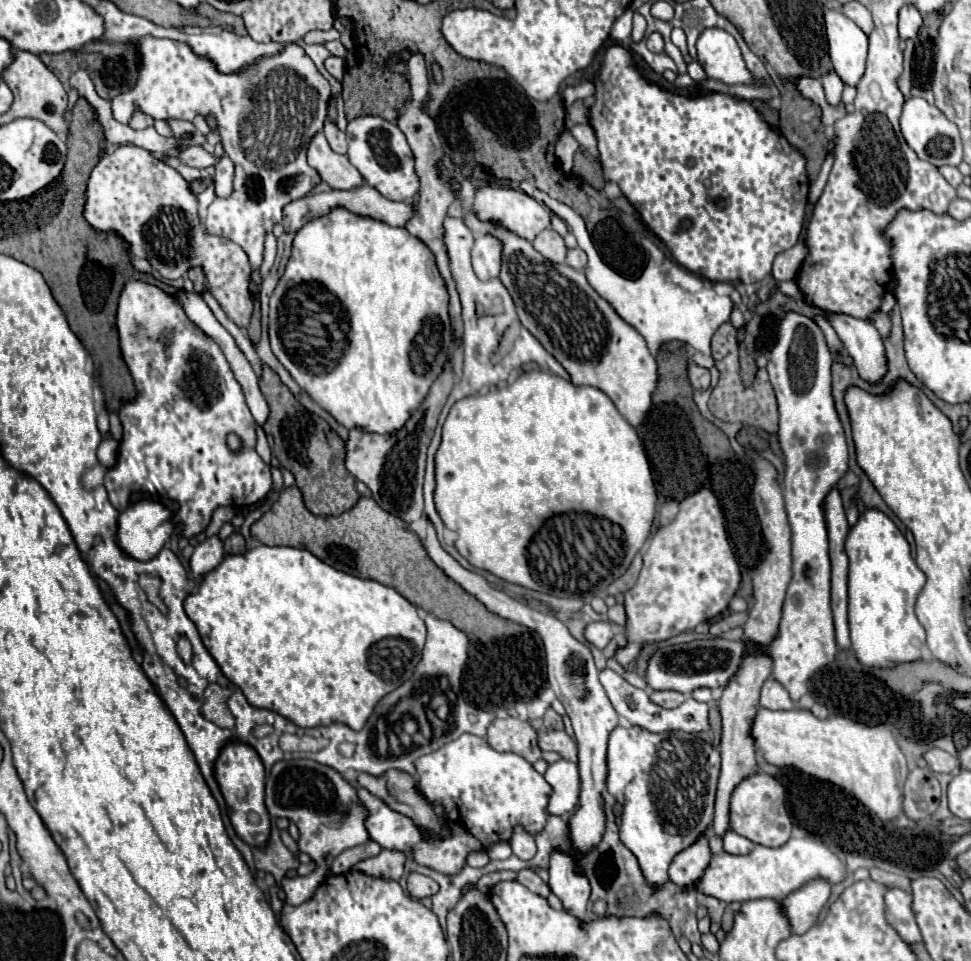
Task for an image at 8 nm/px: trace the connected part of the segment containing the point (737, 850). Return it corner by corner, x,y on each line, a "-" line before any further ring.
729,830
729,832
723,836
723,848
725,848
725,852
729,852
729,854
747,854
747,852
751,852
751,850
755,848
755,844
753,844
751,840
739,836
737,832

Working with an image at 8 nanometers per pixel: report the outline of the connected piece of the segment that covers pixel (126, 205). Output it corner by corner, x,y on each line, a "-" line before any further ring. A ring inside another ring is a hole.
117,146
109,154
105,154
99,164
95,166
91,178
89,178
89,188
87,188
87,204
85,204
85,218
95,230
115,230
121,238
127,240
129,252
135,258
147,258
153,268
167,280
175,280
187,274
191,266
203,268
207,276
207,284
213,292
213,296
219,300
221,308
225,314
239,326
247,328
251,312
253,312
253,302
249,294
249,278
251,278
251,264
243,248
239,248
235,242
221,238
221,236
211,236
203,228
199,214
197,214
197,198
189,190
187,180
171,166
155,158
151,152
139,146

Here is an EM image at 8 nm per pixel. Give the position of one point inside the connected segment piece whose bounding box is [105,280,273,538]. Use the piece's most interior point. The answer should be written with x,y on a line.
173,446

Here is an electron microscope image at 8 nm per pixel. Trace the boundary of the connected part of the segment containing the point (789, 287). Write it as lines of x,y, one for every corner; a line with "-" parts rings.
794,280
781,282
778,285
778,288
781,292
783,292
783,294
795,300
800,300
803,298
803,295
801,294
797,283

